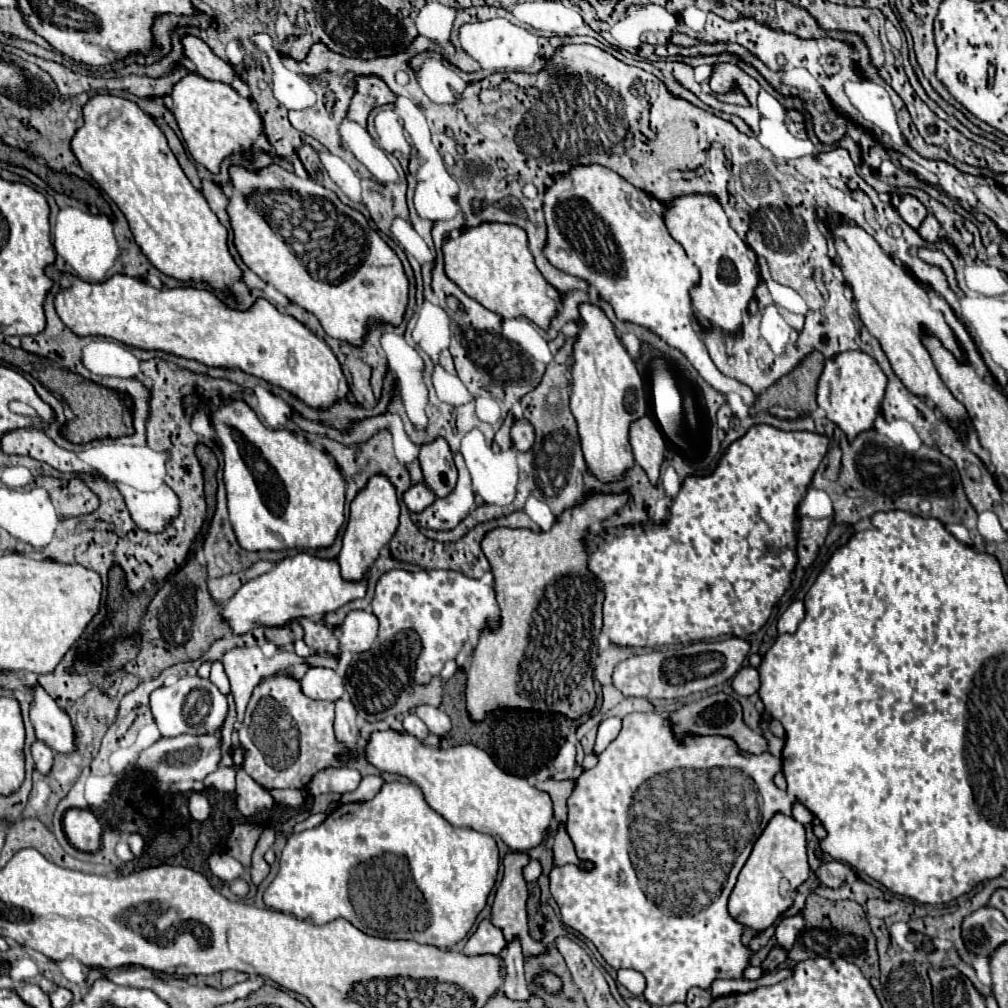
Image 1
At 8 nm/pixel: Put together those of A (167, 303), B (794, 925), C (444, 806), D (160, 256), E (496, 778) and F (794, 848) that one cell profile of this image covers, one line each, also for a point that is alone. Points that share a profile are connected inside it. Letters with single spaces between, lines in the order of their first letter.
A
B
C E
D
F

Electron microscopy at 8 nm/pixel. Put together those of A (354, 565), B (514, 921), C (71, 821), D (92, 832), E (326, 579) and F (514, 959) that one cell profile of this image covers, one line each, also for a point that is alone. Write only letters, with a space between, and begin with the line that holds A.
A
B
C D
E
F

